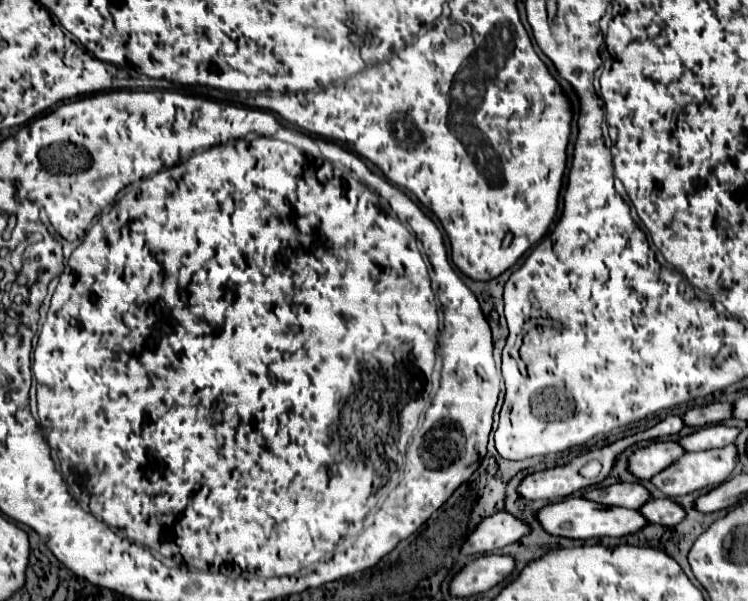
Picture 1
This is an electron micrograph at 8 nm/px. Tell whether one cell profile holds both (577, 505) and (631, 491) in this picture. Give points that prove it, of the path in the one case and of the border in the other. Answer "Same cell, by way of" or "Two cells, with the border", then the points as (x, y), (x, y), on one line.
Two cells, with the border (584, 496), (589, 500), (594, 500), (596, 503), (603, 504), (604, 507), (623, 507), (630, 509), (639, 509)

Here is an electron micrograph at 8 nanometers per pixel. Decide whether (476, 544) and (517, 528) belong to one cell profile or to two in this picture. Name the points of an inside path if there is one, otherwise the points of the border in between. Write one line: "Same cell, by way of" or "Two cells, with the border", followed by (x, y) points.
Same cell, by way of (494, 528)

